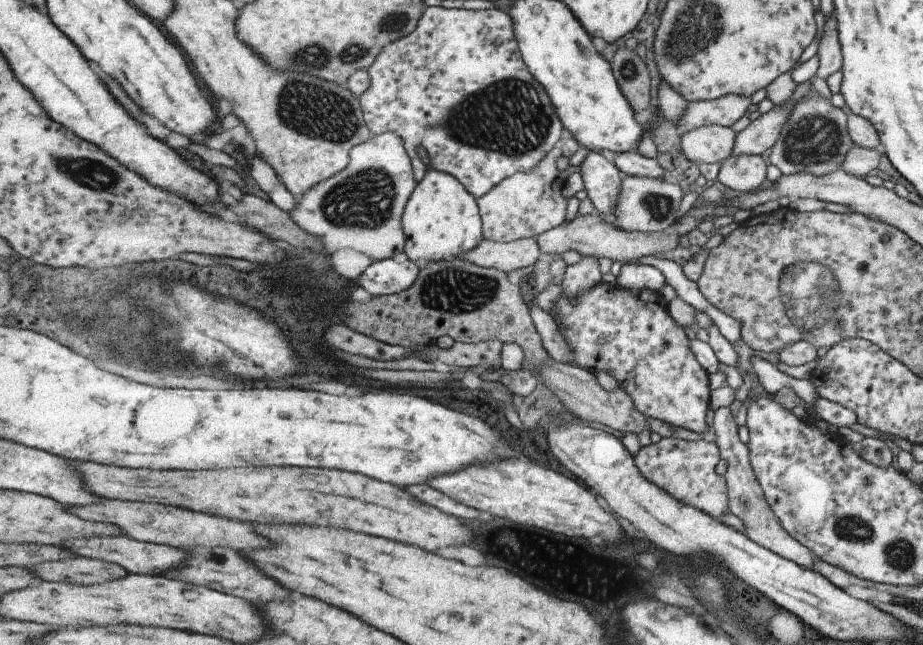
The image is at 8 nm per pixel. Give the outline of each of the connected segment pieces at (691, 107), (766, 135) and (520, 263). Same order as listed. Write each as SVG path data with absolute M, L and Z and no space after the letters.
M725 95L710 101L689 103L686 111L675 124L677 132L682 135L701 125L721 125L730 127L749 106L749 97Z
M807 79L795 85L793 94L784 104L773 105L769 111L753 115L749 124L735 134L731 155L734 158L737 155L759 155L771 147L794 105L813 92L811 79Z
M527 237L508 243L485 239L472 251L457 259L463 259L480 267L500 269L511 275L519 268L534 265L539 260L540 254L537 237Z

